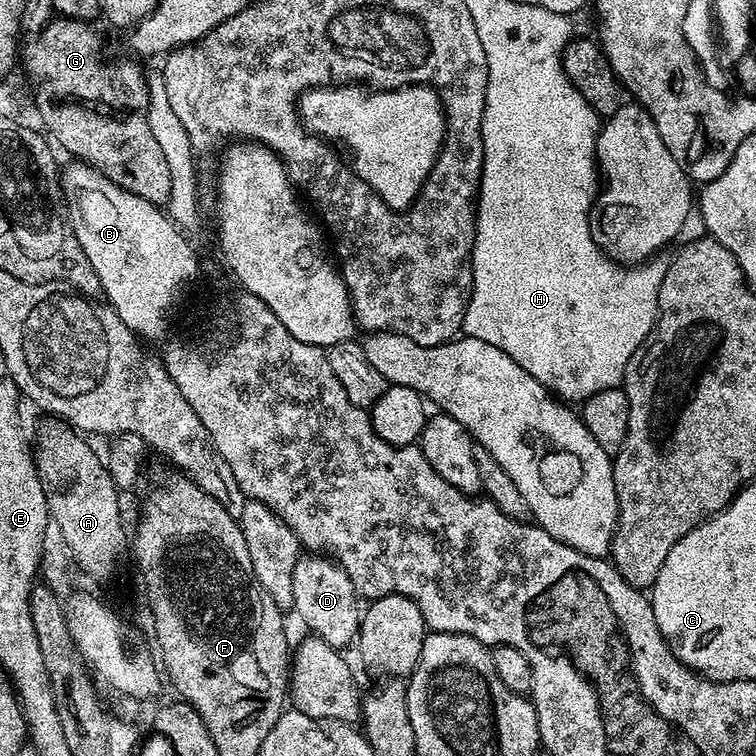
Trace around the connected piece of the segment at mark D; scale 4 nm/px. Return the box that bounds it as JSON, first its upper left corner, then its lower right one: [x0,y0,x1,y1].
[291,554,361,649]

